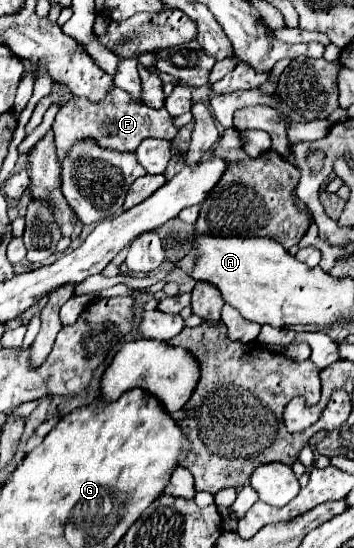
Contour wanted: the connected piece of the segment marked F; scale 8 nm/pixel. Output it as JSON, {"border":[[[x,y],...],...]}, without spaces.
{"border":[[[116,86],[110,88],[110,92],[106,94],[106,100],[100,100],[98,104],[86,98],[70,98],[56,114],[52,130],[56,134],[58,162],[66,158],[66,154],[78,140],[94,138],[94,142],[102,144],[102,148],[110,148],[118,152],[136,152],[138,144],[146,138],[154,136],[154,138],[172,140],[178,132],[172,126],[172,116],[166,112],[166,108],[160,108],[160,110],[148,108],[140,100],[130,100],[128,92],[122,92],[122,88],[116,88]]]}

